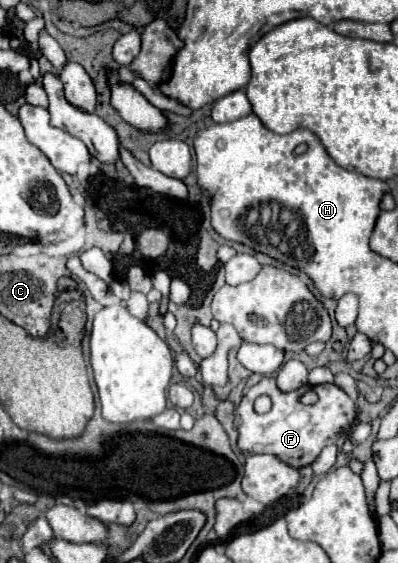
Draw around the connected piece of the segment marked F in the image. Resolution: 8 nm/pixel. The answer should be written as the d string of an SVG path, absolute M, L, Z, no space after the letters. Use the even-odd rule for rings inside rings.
M264 377L258 385L252 385L248 393L242 397L242 401L234 409L234 417L238 421L238 441L236 447L244 455L250 453L270 453L278 457L280 461L286 461L286 465L302 469L306 465L312 465L314 459L320 455L320 451L330 443L336 441L342 433L342 429L348 427L350 419L354 417L354 401L334 383L318 385L318 403L316 405L302 405L298 399L304 391L308 391L310 385L302 385L296 391L284 393L278 389L274 377ZM258 395L272 397L272 411L266 415L258 415L254 411L254 399Z

